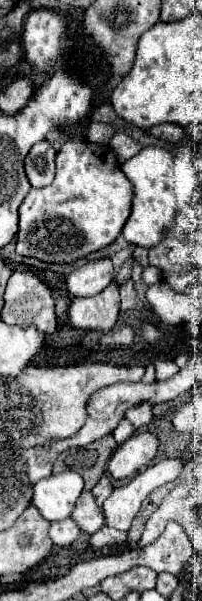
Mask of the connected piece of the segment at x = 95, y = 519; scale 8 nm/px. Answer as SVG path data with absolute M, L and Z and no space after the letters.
M83 491L83 493L81 493L81 497L79 497L79 501L77 501L71 517L73 517L73 519L77 521L77 525L79 525L85 533L89 533L89 535L93 535L99 527L105 525L105 513L103 513L103 509L97 505L95 495L93 495L91 491Z

